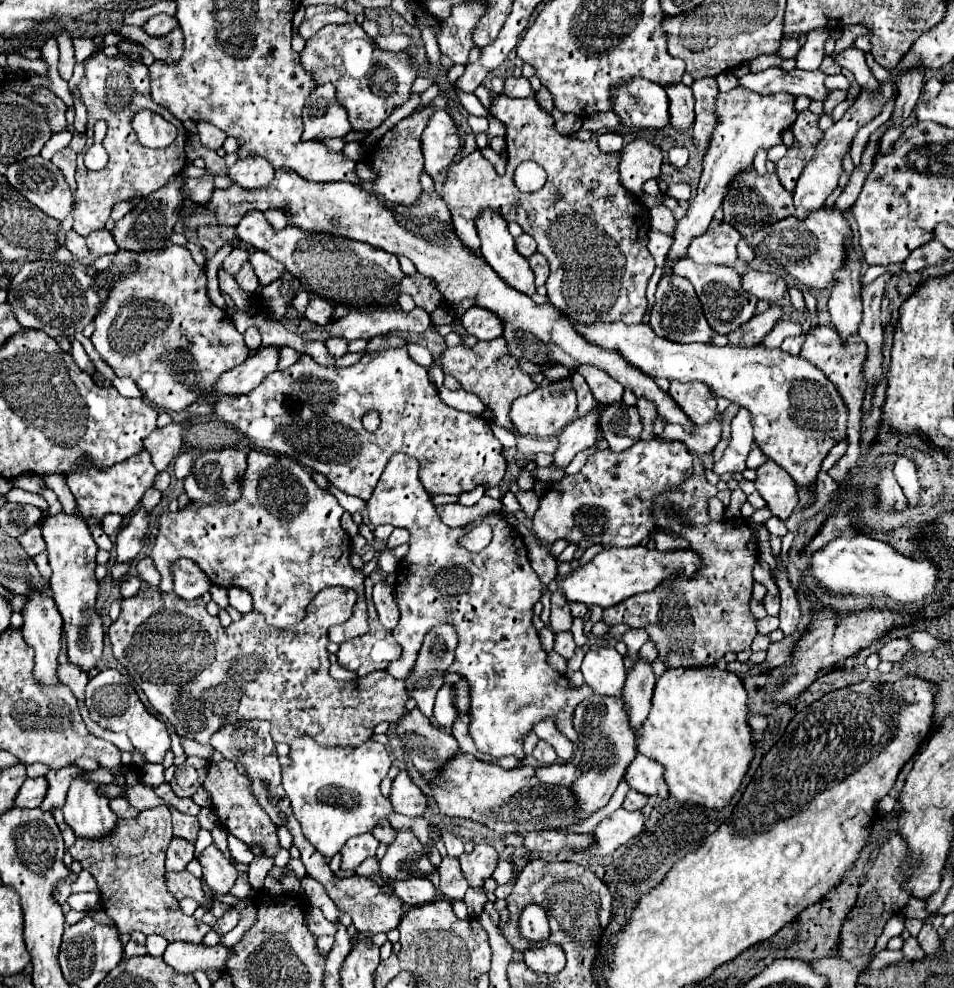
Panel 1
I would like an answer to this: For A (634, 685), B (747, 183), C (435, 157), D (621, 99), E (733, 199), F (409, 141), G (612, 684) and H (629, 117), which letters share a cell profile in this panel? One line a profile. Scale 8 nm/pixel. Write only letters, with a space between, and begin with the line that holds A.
A
B E
C
D H
F
G

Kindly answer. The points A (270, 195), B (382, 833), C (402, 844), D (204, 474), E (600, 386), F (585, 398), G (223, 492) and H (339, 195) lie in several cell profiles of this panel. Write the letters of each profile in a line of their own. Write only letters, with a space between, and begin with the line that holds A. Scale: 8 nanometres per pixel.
A H
B
C
D G
E
F

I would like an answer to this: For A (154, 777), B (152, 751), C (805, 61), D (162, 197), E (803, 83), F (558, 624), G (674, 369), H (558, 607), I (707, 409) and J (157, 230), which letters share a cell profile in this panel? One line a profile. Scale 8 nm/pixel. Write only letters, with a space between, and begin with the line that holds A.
A
B
C
D J
E
F H
G
I

